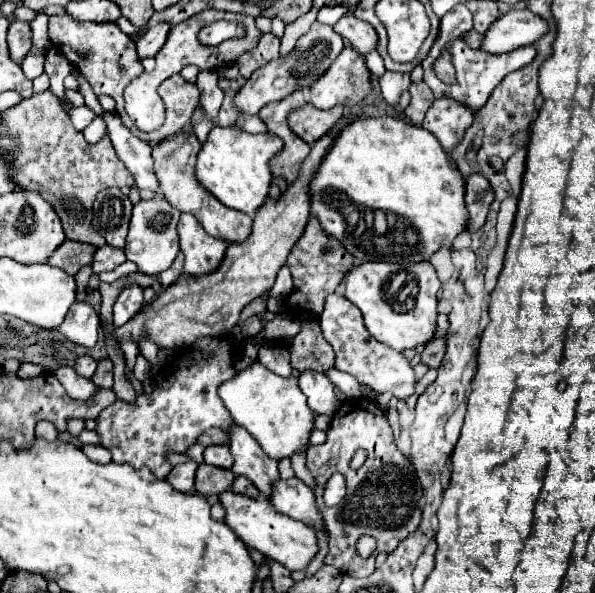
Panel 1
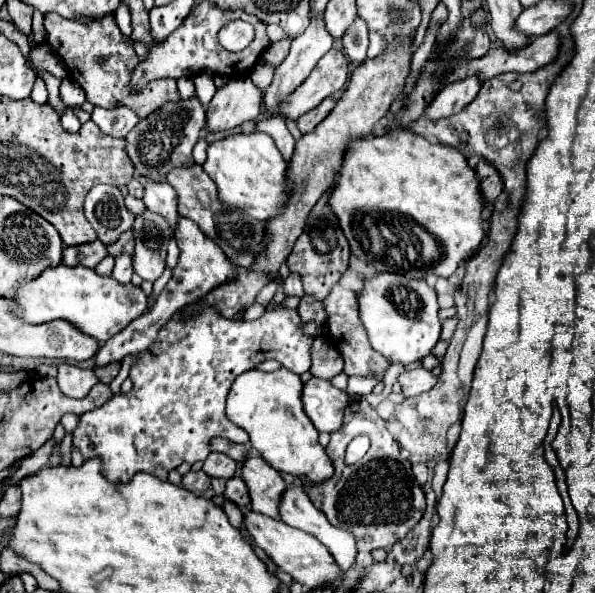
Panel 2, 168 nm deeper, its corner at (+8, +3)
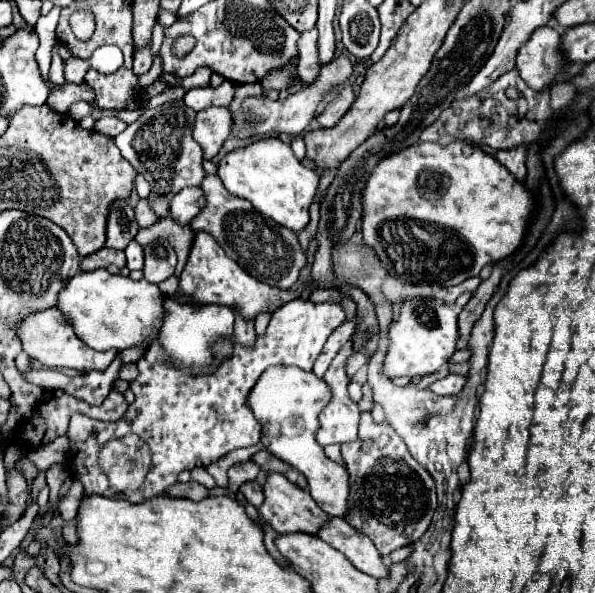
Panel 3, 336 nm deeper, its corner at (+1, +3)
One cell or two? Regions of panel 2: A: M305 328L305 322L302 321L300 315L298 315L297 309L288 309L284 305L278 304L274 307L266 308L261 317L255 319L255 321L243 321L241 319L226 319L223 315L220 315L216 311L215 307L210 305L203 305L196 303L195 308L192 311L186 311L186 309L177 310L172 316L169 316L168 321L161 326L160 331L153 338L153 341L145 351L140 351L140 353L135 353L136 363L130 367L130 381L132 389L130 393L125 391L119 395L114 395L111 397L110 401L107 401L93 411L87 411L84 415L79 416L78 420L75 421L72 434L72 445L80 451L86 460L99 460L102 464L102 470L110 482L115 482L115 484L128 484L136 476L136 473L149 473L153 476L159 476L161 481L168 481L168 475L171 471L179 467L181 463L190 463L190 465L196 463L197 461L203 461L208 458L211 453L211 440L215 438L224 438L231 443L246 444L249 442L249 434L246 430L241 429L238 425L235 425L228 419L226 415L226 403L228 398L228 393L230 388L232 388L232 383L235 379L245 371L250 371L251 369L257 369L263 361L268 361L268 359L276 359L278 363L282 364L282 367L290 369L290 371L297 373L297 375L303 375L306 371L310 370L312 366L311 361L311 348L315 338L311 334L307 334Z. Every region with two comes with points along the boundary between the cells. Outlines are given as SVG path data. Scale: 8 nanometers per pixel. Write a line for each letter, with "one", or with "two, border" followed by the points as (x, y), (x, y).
A: one

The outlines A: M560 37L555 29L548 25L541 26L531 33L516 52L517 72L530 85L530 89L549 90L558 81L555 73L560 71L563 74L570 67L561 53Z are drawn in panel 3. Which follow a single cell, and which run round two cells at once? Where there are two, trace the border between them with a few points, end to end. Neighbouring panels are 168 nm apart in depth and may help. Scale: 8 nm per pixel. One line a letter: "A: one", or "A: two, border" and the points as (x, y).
A: one

